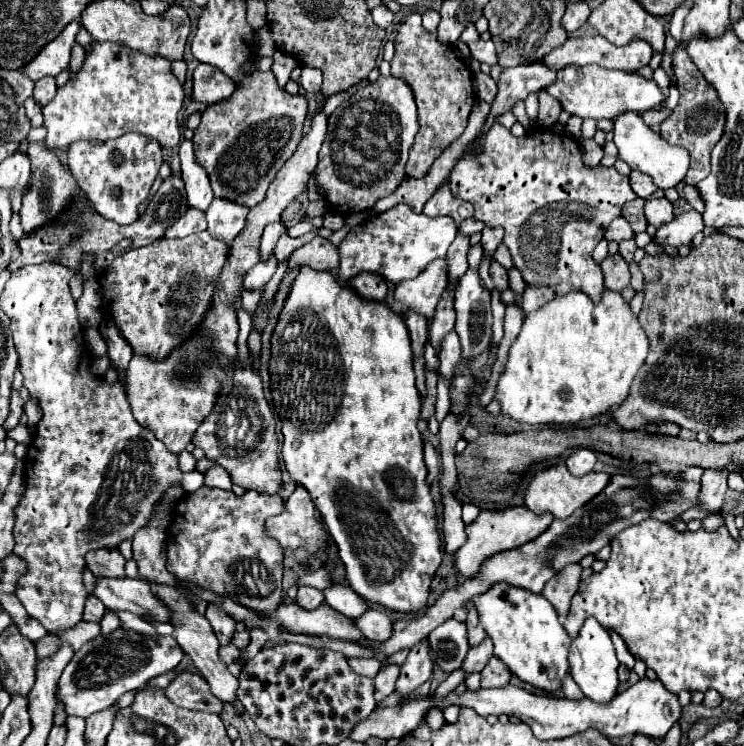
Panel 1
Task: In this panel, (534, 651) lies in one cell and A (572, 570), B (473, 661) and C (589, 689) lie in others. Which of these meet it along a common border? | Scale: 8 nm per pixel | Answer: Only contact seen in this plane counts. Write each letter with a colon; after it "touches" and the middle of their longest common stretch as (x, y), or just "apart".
A: touches (552, 606)
B: touches (492, 643)
C: touches (567, 656)

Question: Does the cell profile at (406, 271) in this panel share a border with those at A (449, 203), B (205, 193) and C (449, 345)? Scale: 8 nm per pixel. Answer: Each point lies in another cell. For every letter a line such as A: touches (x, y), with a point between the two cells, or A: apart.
A: touches (441, 215)
B: apart
C: apart

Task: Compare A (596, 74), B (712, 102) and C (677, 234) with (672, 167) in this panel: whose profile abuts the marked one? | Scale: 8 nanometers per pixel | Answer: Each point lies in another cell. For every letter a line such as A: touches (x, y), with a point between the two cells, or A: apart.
A: touches (626, 111)
B: touches (680, 146)
C: apart

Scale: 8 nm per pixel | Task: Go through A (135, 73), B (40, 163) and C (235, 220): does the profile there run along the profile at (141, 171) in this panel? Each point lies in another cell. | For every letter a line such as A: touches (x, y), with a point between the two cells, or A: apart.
A: touches (117, 138)
B: touches (74, 179)
C: apart

